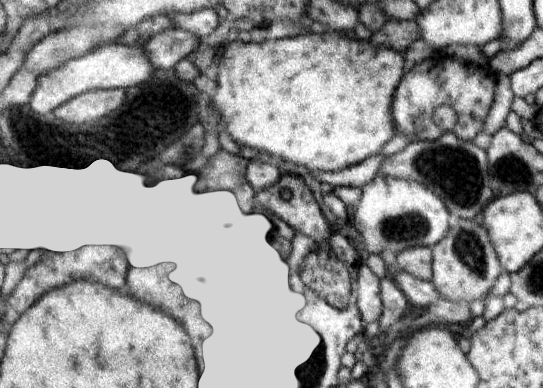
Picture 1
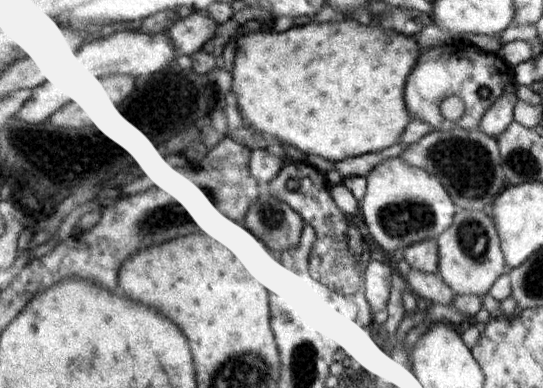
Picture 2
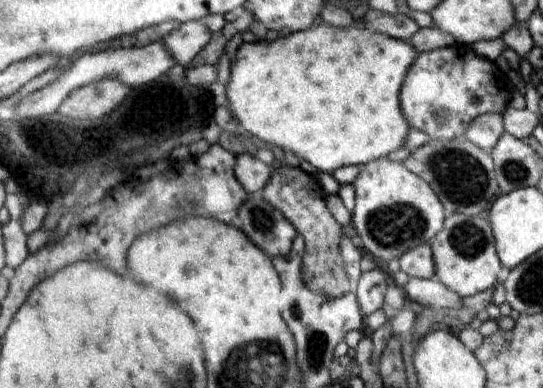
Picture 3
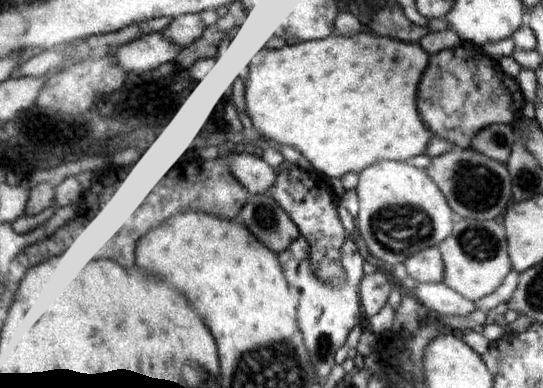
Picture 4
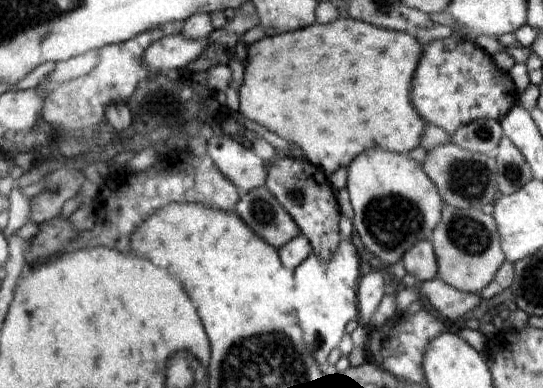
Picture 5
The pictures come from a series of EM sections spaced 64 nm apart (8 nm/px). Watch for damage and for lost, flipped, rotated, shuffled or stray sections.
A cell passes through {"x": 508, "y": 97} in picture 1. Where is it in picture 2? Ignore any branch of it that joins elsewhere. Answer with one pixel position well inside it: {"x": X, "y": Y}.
{"x": 501, "y": 115}

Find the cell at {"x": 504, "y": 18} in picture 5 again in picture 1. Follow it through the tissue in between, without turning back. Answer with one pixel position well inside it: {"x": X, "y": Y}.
{"x": 470, "y": 14}

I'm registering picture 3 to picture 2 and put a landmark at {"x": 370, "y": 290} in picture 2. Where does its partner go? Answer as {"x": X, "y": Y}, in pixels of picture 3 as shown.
{"x": 362, "y": 298}

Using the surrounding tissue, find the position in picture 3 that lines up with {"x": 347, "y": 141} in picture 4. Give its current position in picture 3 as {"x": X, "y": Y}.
{"x": 337, "y": 135}

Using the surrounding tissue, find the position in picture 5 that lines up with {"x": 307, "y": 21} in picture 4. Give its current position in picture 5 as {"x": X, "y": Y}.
{"x": 291, "y": 10}

